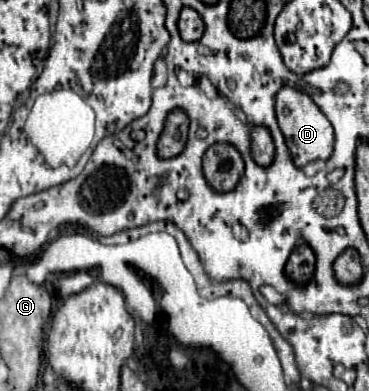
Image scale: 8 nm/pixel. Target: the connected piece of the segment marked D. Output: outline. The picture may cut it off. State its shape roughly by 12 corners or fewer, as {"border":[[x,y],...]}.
{"border":[[282,87],[276,119],[296,167],[326,161],[334,129],[310,95]]}

